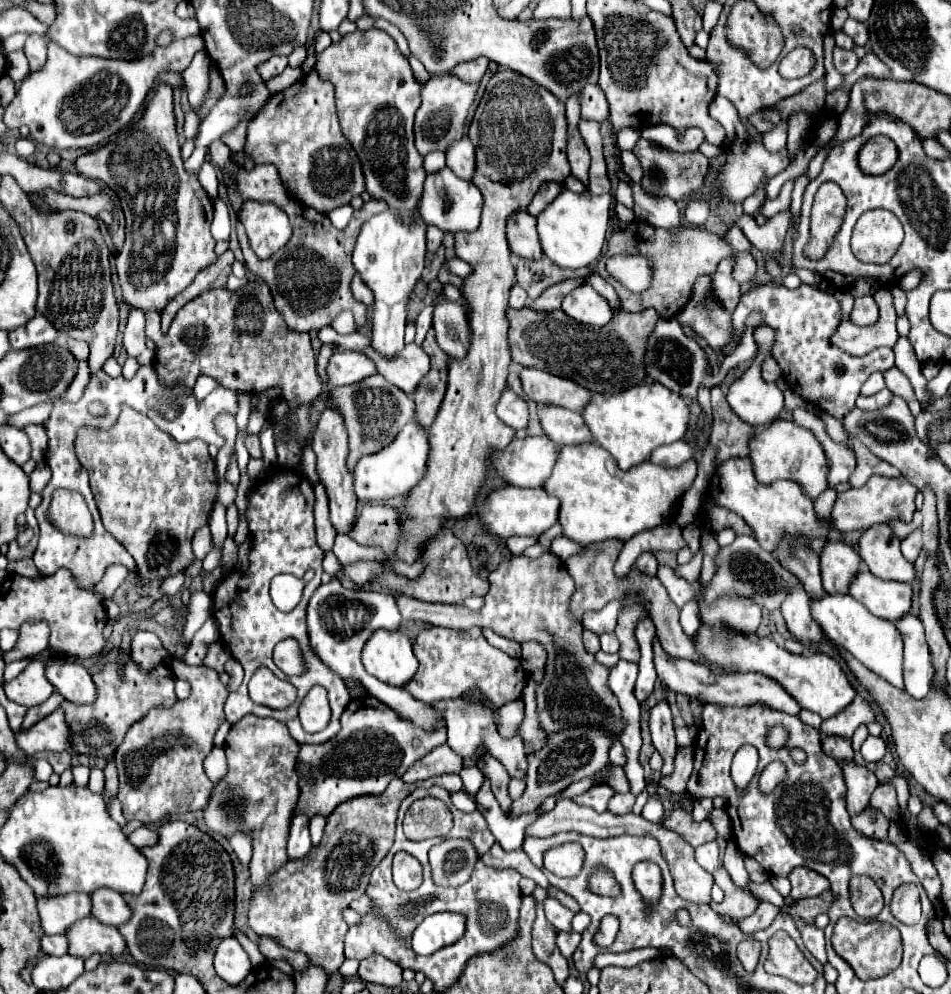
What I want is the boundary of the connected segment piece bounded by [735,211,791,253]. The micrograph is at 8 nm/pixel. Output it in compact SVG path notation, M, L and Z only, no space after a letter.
M783 211L775 217L771 217L765 225L757 225L753 217L749 215L741 215L735 225L741 227L741 231L745 233L745 237L763 253L777 253L783 245L783 239L787 235L787 225L791 221L791 213Z

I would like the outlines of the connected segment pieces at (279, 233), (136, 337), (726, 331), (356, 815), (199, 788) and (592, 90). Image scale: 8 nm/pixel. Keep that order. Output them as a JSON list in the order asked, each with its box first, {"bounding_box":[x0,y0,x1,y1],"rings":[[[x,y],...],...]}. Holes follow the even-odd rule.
[{"bounding_box":[239,201,291,259],"rings":[[[245,201],[239,211],[251,249],[259,259],[271,257],[291,237],[287,213],[269,201]]]},{"bounding_box":[123,309,155,365],"rings":[[[131,309],[129,313],[129,321],[123,331],[123,347],[141,365],[153,363],[155,353],[145,345],[145,313],[139,309]]]},{"bounding_box":[677,275,731,353],"rings":[[[711,275],[699,277],[695,281],[689,303],[679,311],[677,321],[695,331],[699,339],[707,343],[707,347],[717,353],[723,351],[723,345],[731,341],[731,313],[721,305],[711,287]]]},{"bounding_box":[249,775,463,973],"rings":[[[439,775],[421,783],[407,785],[401,779],[391,781],[385,793],[375,797],[353,797],[345,801],[327,817],[325,833],[319,845],[313,845],[303,861],[287,861],[281,865],[267,885],[253,887],[249,899],[249,927],[257,935],[269,935],[291,951],[301,951],[313,965],[321,965],[329,973],[335,973],[345,961],[343,937],[347,923],[343,921],[343,909],[365,893],[371,871],[385,857],[393,845],[395,819],[401,801],[417,787],[439,785],[449,793],[463,789],[459,775]],[[335,851],[335,867],[329,867],[329,857]]]},{"bounding_box":[115,659,229,821],"rings":[[[174,659],[172,671],[176,671],[177,678],[187,678],[191,685],[189,697],[167,709],[151,709],[131,725],[115,753],[119,801],[125,819],[163,821],[169,815],[203,809],[211,795],[213,783],[203,771],[203,759],[211,753],[215,731],[225,721],[223,705],[229,689],[211,667],[189,666]]]},{"bounding_box":[579,85,609,123],"rings":[[[585,85],[579,93],[579,103],[583,119],[593,119],[599,123],[609,119],[609,105],[599,85]]]}]

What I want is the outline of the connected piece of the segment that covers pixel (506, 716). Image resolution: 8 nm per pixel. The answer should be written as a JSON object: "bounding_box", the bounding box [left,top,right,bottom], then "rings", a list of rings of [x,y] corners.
{"bounding_box":[497,701,523,739],"rings":[[[511,701],[497,709],[497,721],[499,721],[499,735],[509,739],[515,735],[515,729],[519,727],[519,721],[523,721],[523,701]]]}

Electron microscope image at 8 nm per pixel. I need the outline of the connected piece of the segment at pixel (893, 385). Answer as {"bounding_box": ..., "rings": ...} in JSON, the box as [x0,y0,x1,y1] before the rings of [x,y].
{"bounding_box":[885,367,921,417],"rings":[[[891,367],[891,369],[885,371],[885,383],[887,383],[887,389],[891,389],[891,393],[901,395],[901,397],[907,401],[907,405],[909,405],[913,417],[917,417],[917,415],[921,413],[921,405],[919,405],[919,401],[915,399],[915,393],[913,393],[909,381],[905,379],[905,375],[903,375],[897,367]]]}

